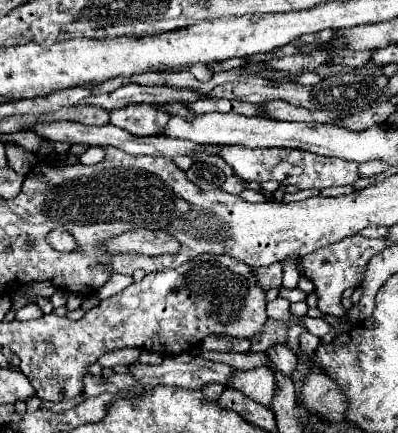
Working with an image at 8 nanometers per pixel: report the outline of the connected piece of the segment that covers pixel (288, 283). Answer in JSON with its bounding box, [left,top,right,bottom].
[281,256,301,289]

